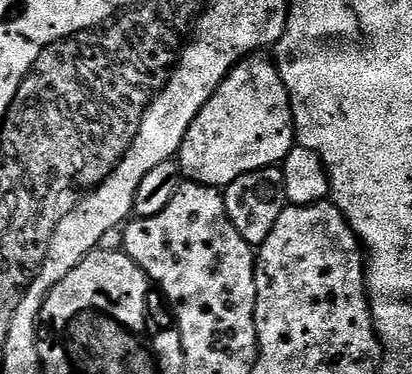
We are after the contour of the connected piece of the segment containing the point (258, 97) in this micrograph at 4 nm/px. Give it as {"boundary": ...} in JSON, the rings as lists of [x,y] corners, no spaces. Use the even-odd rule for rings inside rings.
{"boundary":[[[261,53],[251,54],[242,59],[228,72],[228,76],[216,88],[216,92],[200,108],[196,120],[188,128],[188,132],[179,148],[176,161],[183,179],[199,182],[201,186],[217,186],[225,188],[240,176],[248,172],[256,172],[260,168],[278,166],[288,156],[288,152],[296,144],[294,137],[294,121],[292,108],[288,100],[288,92],[280,80],[277,65],[269,57]]]}

